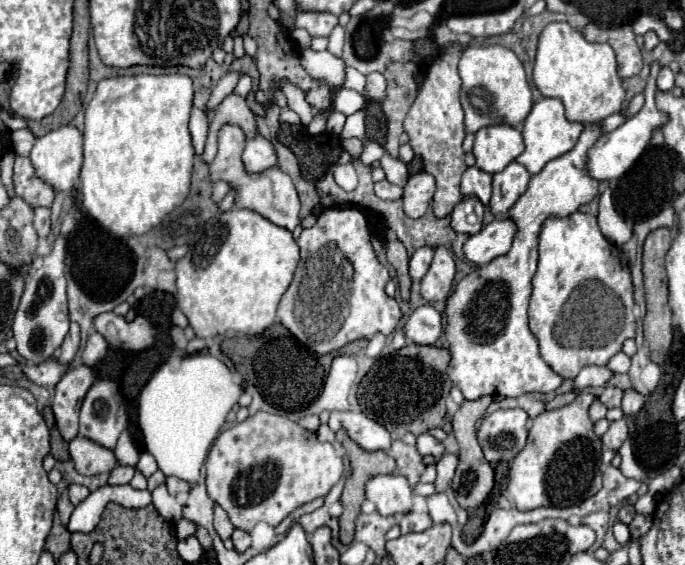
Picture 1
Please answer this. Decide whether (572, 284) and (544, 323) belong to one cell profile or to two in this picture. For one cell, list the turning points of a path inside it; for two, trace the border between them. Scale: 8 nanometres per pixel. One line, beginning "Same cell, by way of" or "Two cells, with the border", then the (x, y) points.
Same cell, by way of (557, 305)

